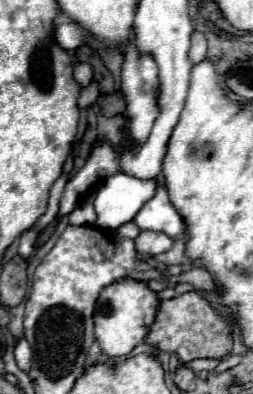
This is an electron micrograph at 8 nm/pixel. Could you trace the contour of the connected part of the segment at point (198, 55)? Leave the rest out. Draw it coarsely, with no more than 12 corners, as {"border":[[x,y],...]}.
{"border":[[194,30],[190,62],[198,64],[206,58],[206,36]]}

